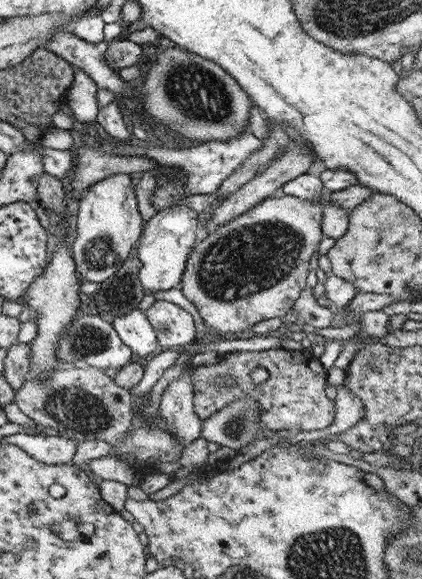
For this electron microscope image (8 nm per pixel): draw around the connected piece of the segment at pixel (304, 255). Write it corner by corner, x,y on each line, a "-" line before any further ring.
358,183
342,191
325,191
318,201
306,201
286,194
272,195
232,219
232,222
221,225
209,233
208,237
195,245
190,253
180,286
182,294
196,307
196,311
202,317
202,323
206,325
198,335
218,333
219,337
224,333
242,333
264,319
286,315
293,309
294,303
306,288
306,277
314,266
314,257
324,235
321,231
324,202
338,204
344,210
352,211
376,192

